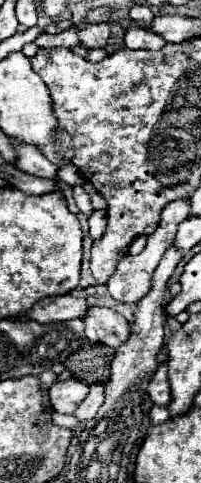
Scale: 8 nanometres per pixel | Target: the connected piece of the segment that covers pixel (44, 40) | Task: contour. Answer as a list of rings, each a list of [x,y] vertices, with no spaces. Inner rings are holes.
[[[70,27],[62,33],[56,33],[56,35],[48,35],[48,33],[42,33],[38,39],[36,39],[36,45],[38,47],[66,47],[66,49],[72,49],[74,45],[78,45],[78,29],[76,27]]]

